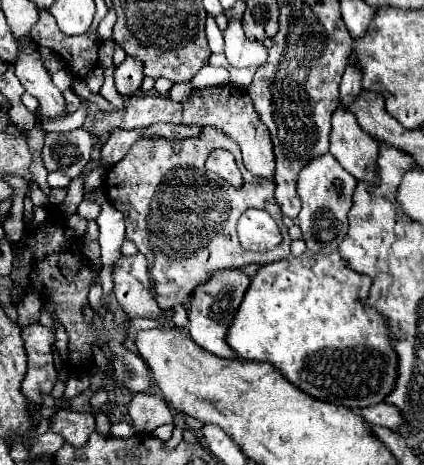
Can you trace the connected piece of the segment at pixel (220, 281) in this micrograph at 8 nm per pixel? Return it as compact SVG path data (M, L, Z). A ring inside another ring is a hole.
M230 269L230 271L216 271L202 283L202 287L196 287L190 295L190 315L188 315L188 325L190 325L190 337L206 351L234 359L236 353L228 347L226 343L226 331L232 325L232 319L238 311L238 305L250 285L250 277L242 269Z

